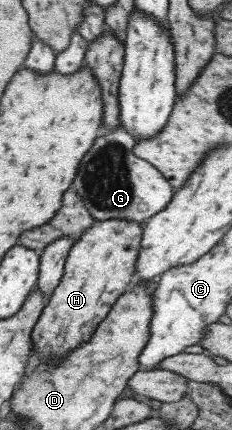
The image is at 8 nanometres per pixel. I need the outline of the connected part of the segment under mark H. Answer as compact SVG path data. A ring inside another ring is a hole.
M126 219L93 220L92 225L84 229L80 239L72 243L66 256L63 275L56 284L52 296L41 309L31 332L32 354L38 357L39 363L44 363L48 367L58 365L72 349L76 349L80 343L88 342L92 338L94 329L104 319L108 309L112 308L116 299L132 284L134 265L140 249L142 225Z

